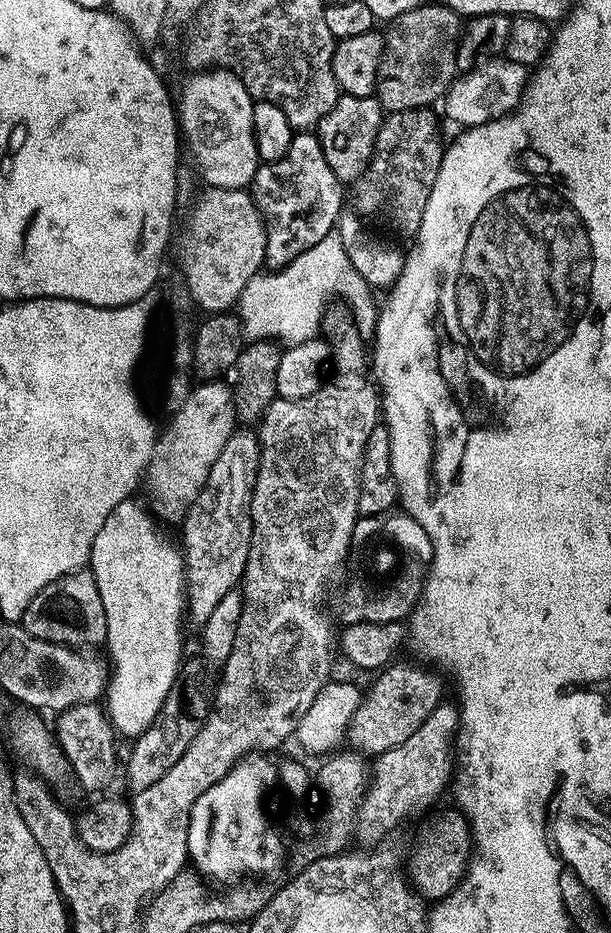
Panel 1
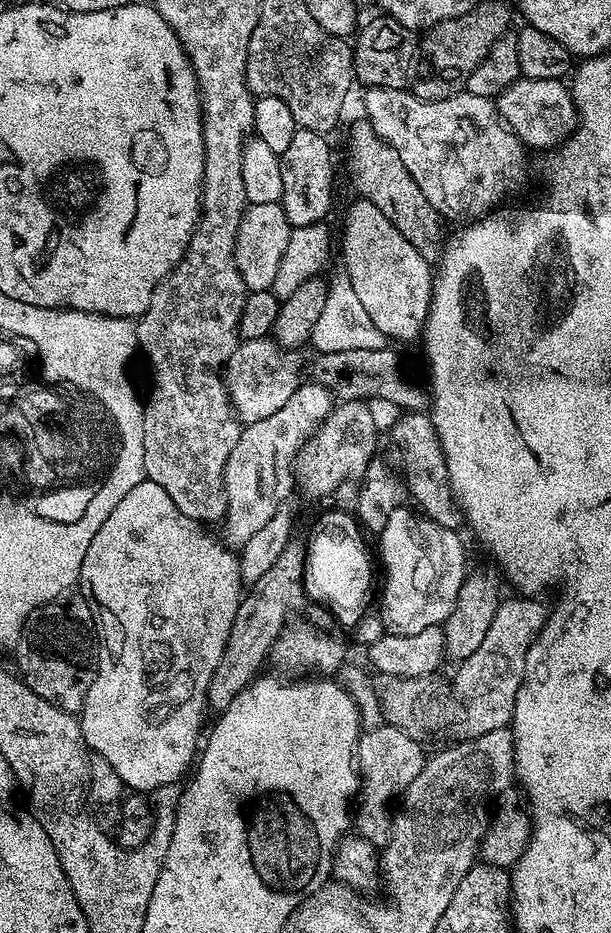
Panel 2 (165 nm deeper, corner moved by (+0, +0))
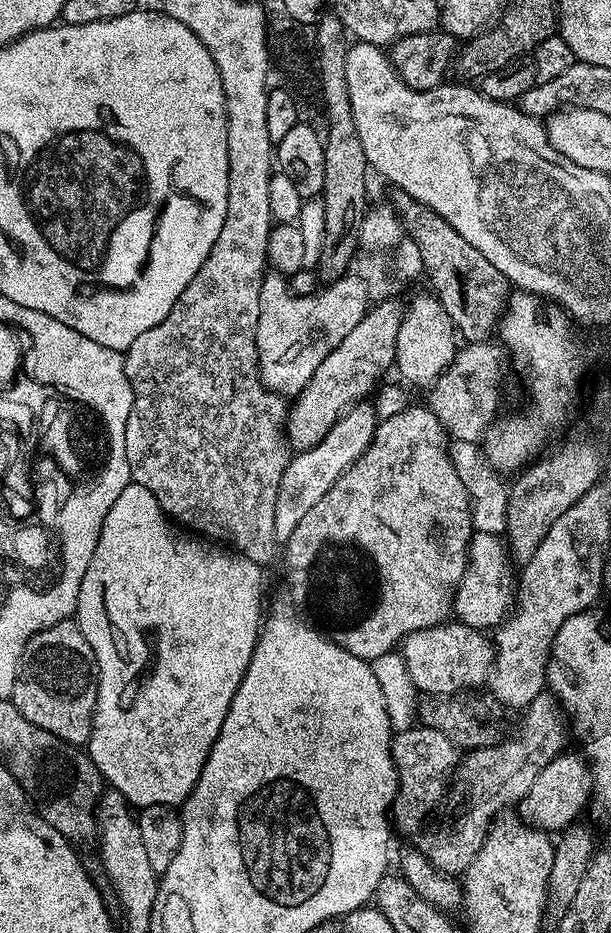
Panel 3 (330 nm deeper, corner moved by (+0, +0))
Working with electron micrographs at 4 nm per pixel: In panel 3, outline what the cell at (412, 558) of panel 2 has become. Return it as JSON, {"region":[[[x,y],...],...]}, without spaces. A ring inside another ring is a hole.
{"region":[[[473,531],[472,541],[468,543],[468,565],[454,597],[454,612],[459,623],[492,630],[508,619],[513,608],[514,564],[505,541],[494,534]]]}

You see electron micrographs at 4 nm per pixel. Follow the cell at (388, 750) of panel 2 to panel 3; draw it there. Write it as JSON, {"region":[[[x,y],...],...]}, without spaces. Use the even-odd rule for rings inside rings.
{"region":[[[413,726],[404,732],[396,732],[392,737],[392,761],[396,767],[396,775],[400,777],[400,786],[396,793],[396,801],[390,809],[391,819],[404,832],[412,832],[420,824],[420,819],[435,806],[443,801],[446,789],[450,784],[450,777],[458,763],[458,748],[444,733],[436,729],[423,726]]]}

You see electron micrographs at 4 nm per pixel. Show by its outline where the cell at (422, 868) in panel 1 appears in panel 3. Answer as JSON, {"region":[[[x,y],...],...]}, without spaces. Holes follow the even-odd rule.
{"region":[[[561,754],[553,758],[534,778],[527,794],[520,799],[518,815],[532,828],[540,828],[549,834],[559,834],[569,824],[581,819],[580,811],[590,804],[592,774],[583,755]]]}

